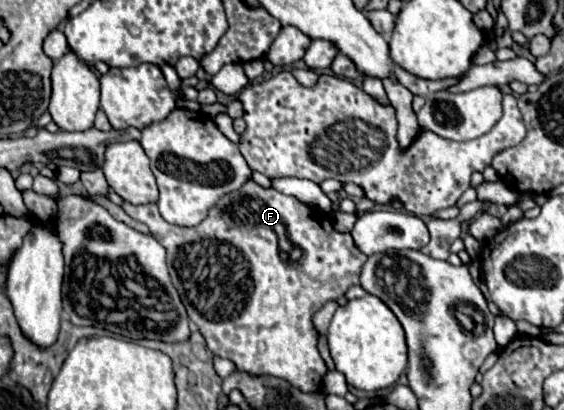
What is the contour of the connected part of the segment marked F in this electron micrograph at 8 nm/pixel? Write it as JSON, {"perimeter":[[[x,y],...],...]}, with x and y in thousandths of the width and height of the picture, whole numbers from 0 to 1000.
{"perimeter":[[[450,439],[436,444],[422,468],[411,468],[404,478],[397,478],[387,502],[379,502],[369,522],[369,532],[362,541],[355,541],[351,551],[344,556],[319,556],[319,551],[309,551],[309,546],[298,546],[280,507],[273,498],[230,498],[230,493],[216,493],[216,512],[245,537],[245,541],[255,541],[262,556],[266,556],[266,571],[294,605],[298,615],[298,654],[301,654],[301,678],[305,678],[305,693],[309,702],[316,707],[319,717],[319,732],[333,761],[333,776],[355,800],[355,815],[365,824],[365,839],[369,849],[383,863],[383,868],[394,868],[394,873],[404,873],[411,878],[422,902],[436,907],[436,912],[447,912],[447,917],[489,917],[489,922],[504,922],[511,927],[518,941],[532,946],[532,956],[564,956],[571,941],[571,917],[578,912],[578,888],[574,878],[567,873],[564,863],[564,810],[557,805],[553,795],[553,766],[560,756],[567,756],[582,732],[599,732],[621,698],[635,693],[635,673],[638,673],[638,654],[642,644],[649,639],[649,624],[628,600],[628,585],[621,571],[610,571],[610,566],[596,566],[589,556],[589,541],[582,532],[574,532],[571,522],[564,522],[557,507],[546,507],[543,498],[535,498],[532,488],[525,488],[521,478],[507,478],[500,468],[489,468],[486,459],[465,459],[457,454]]]}

